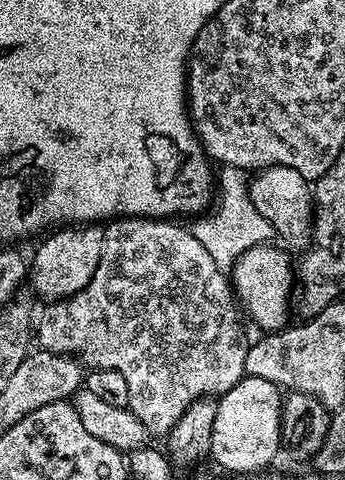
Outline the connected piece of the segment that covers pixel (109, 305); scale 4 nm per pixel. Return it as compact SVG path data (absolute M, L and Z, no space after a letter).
M116 218L103 228L103 245L101 246L101 262L97 262L97 270L93 274L93 278L89 282L89 286L85 286L75 296L69 296L66 300L51 302L46 305L47 309L43 313L38 313L37 316L37 344L42 351L45 352L61 352L64 354L74 354L84 365L90 366L92 369L97 368L112 368L117 370L117 374L121 374L121 378L125 378L125 382L129 385L129 407L133 414L137 414L137 418L141 418L141 422L147 427L148 433L163 432L162 434L170 433L171 427L177 422L177 418L181 418L181 414L185 414L185 410L190 404L203 397L218 398L223 393L229 391L233 385L243 379L245 375L245 354L247 353L249 344L248 341L243 341L243 328L239 325L239 320L235 317L236 303L233 301L233 289L229 283L228 275L213 262L213 258L209 255L209 250L205 250L205 246L201 246L201 242L197 242L197 238L191 233L190 227L184 226L182 223L172 222L170 219L164 218L161 220L152 220L150 218Z

